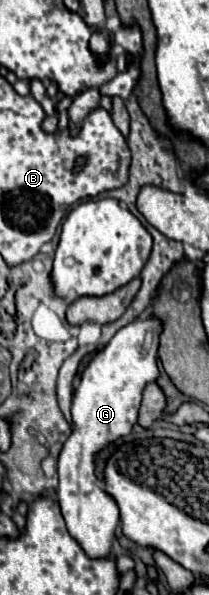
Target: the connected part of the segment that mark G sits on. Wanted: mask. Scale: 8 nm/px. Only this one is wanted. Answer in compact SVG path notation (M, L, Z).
M149 316L147 320L137 318L135 322L123 326L83 370L81 382L73 394L73 432L59 454L57 500L71 536L91 558L103 558L111 554L113 534L119 524L117 502L111 498L111 494L107 494L103 486L97 484L95 456L107 444L113 444L115 440L131 432L137 422L143 388L147 382L153 382L159 376L157 352L151 348L147 356L141 356L141 346L147 338L147 332L159 336L161 322Z

